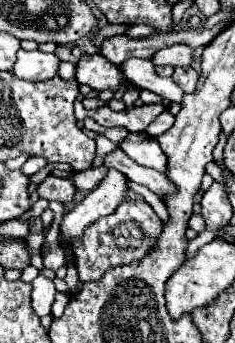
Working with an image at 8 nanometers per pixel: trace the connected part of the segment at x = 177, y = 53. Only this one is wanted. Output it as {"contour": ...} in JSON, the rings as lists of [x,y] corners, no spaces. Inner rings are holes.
{"contour":[[[181,43],[173,47],[165,47],[153,55],[155,65],[173,65],[173,67],[189,67],[193,61],[193,47]]]}

